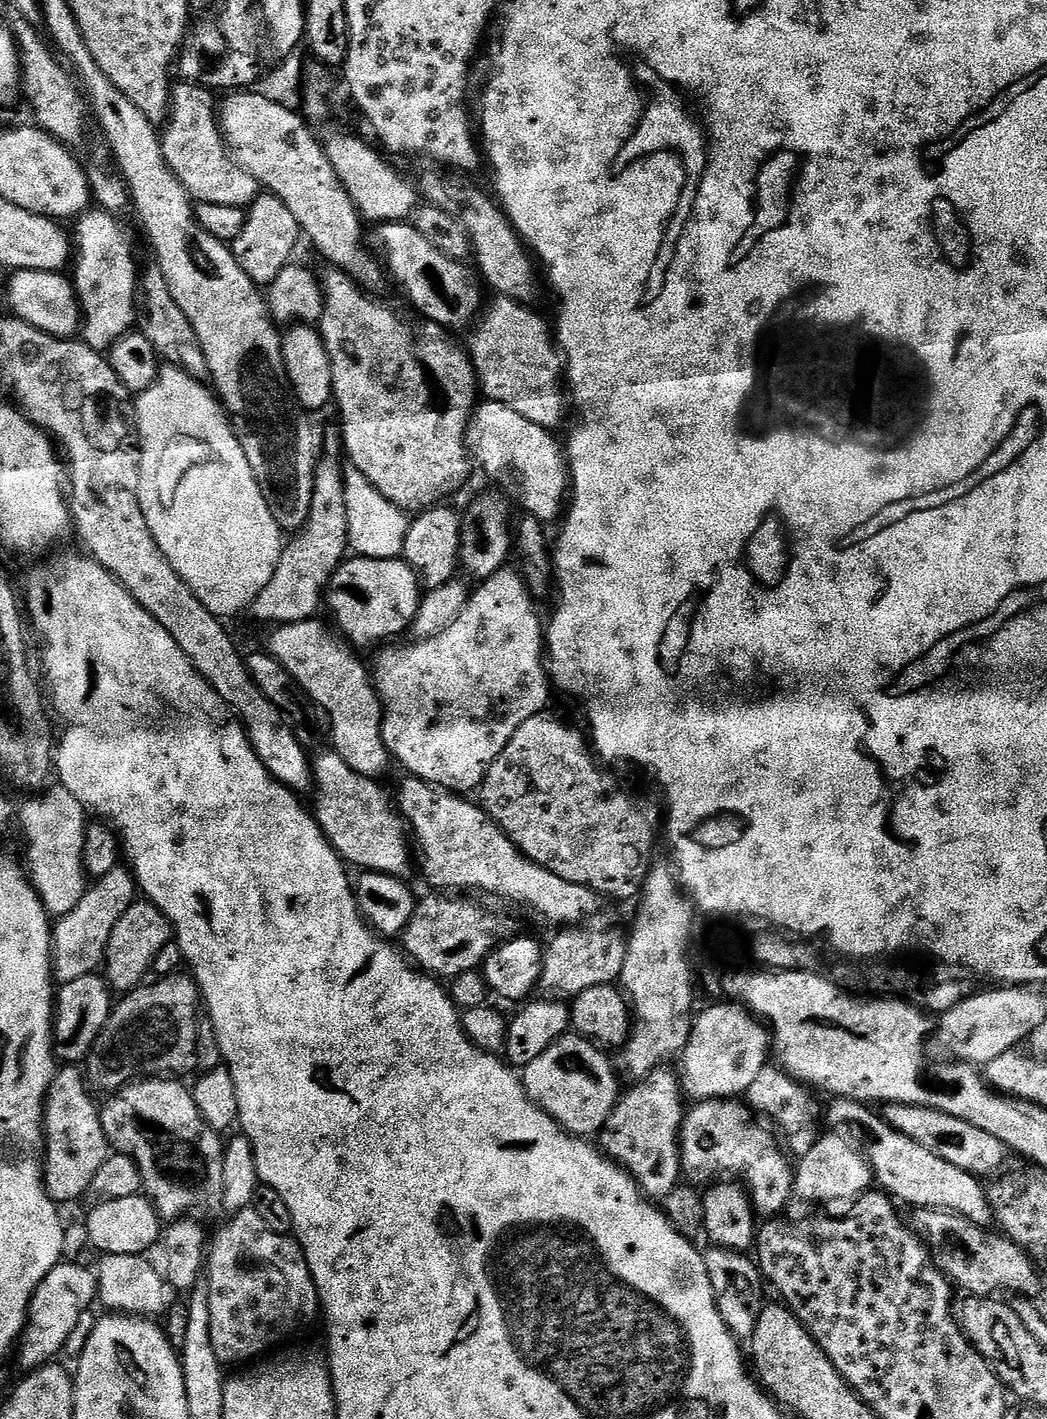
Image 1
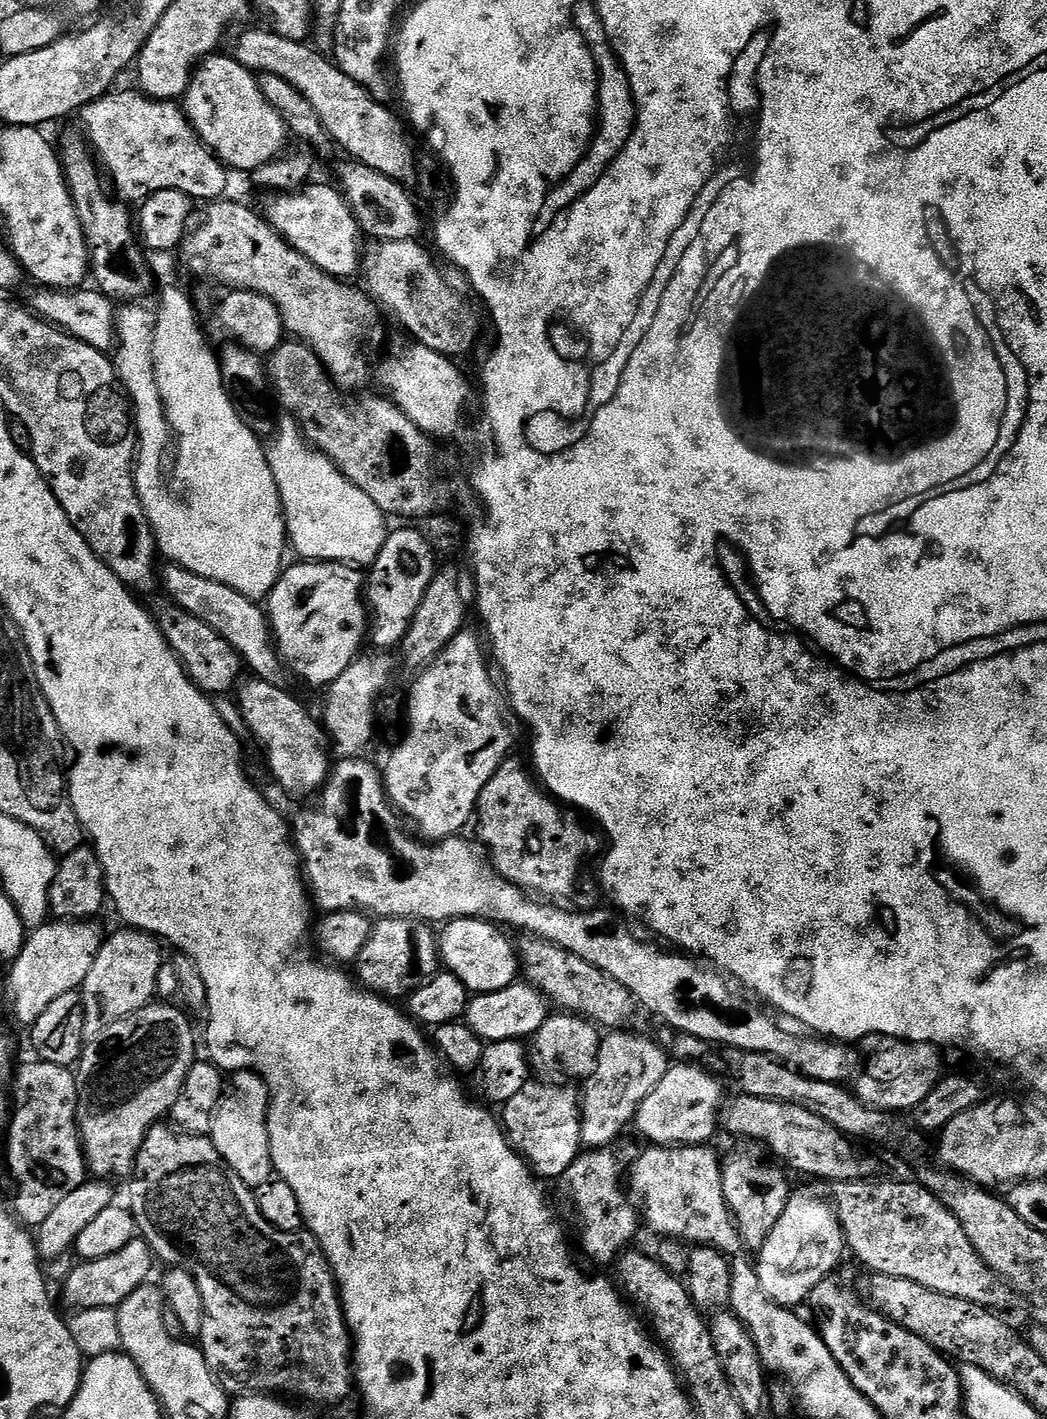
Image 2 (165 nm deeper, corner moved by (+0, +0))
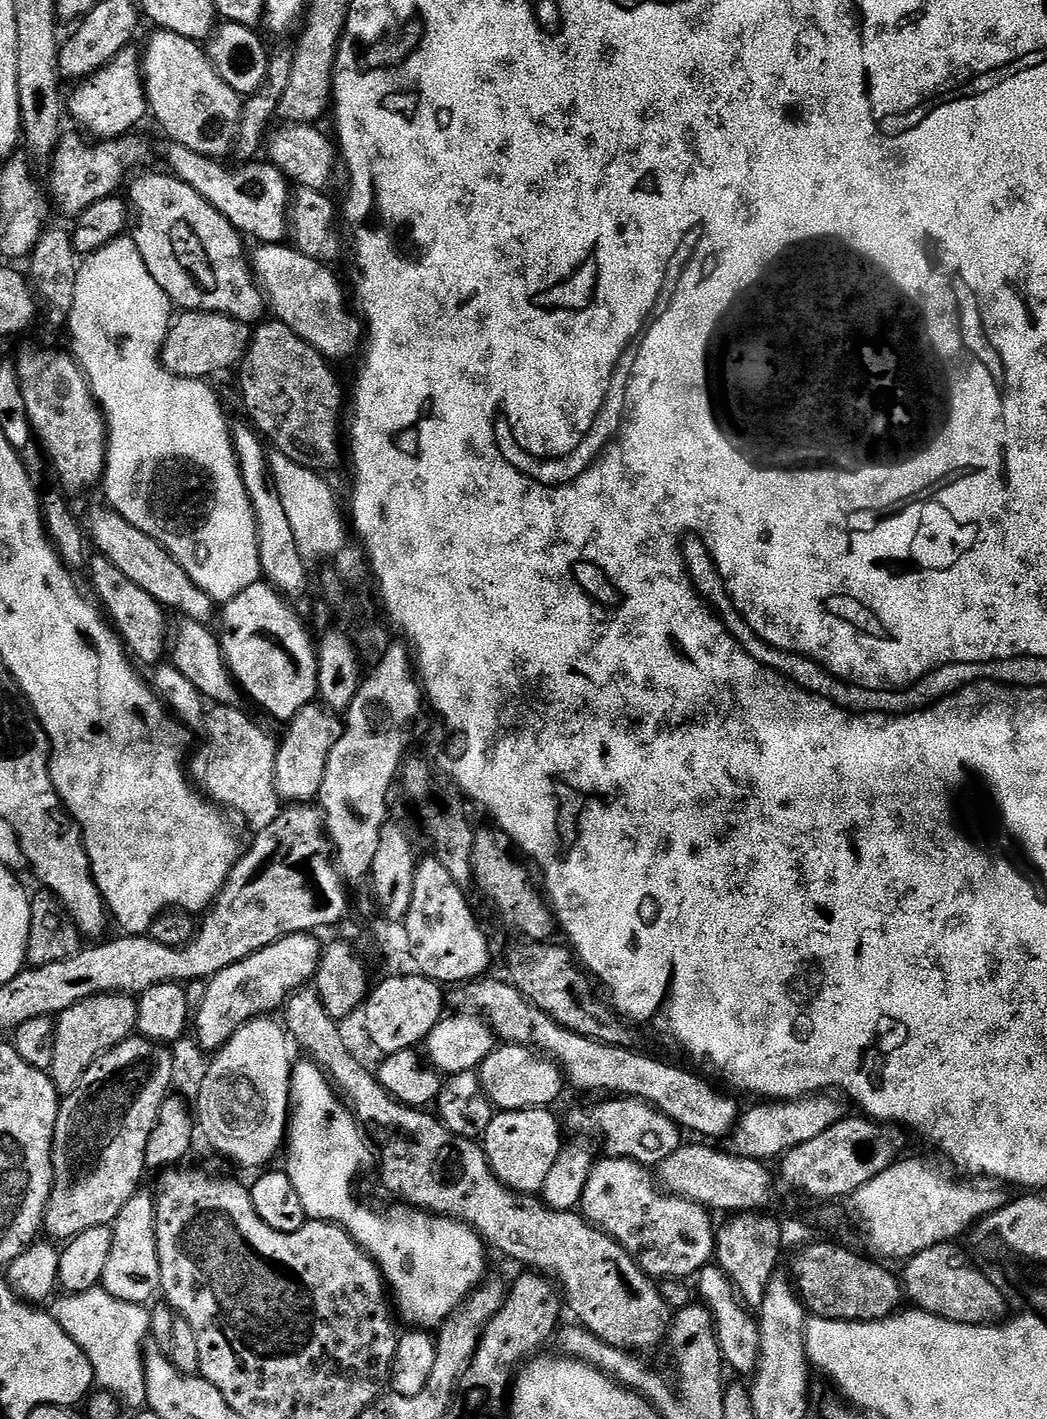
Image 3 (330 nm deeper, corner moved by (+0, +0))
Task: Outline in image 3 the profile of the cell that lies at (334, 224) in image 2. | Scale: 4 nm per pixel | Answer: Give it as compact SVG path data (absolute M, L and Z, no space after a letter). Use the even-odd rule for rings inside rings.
M165 143L164 160L167 171L186 186L190 186L226 217L245 237L253 236L260 244L278 244L288 236L288 202L290 199L290 181L269 162L254 164L244 162L241 168L231 172L219 159L203 156L190 146Z

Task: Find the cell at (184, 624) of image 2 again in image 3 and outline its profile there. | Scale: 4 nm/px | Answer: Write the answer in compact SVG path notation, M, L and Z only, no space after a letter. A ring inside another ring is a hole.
M96 554L93 557L93 560L91 557L87 561L86 569L92 575L92 588L97 596L95 599L106 613L116 635L120 637L121 644L137 661L140 659L149 666L159 665L166 656L166 609L157 600L150 598L146 590L134 586L134 582L130 582L130 578L126 578L126 574L122 574L104 556Z

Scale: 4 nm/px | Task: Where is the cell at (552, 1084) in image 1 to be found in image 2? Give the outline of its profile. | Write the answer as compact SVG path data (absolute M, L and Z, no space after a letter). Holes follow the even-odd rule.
M529 1082L502 1105L502 1127L508 1133L509 1144L528 1161L537 1177L545 1181L559 1178L582 1151L581 1093L567 1088L572 1087L567 1083L552 1083L556 1084Z

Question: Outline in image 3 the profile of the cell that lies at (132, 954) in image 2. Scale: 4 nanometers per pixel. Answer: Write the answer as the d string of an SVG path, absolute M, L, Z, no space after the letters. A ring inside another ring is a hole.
M109 994L107 996L91 996L55 1017L56 1039L52 1042L52 1066L50 1075L56 1085L57 1093L67 1094L80 1080L80 1075L88 1069L106 1050L110 1050L136 1032L136 1000L128 994Z

